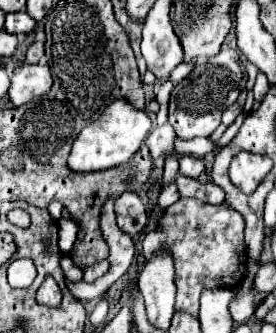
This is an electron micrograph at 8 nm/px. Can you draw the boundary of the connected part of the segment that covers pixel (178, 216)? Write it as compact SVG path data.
M178 199L160 219L158 227L142 243L144 259L152 259L160 249L168 249L176 269L176 311L198 317L198 299L204 289L222 287L222 283L240 283L246 272L244 223L242 215L230 205L208 205L198 199Z

